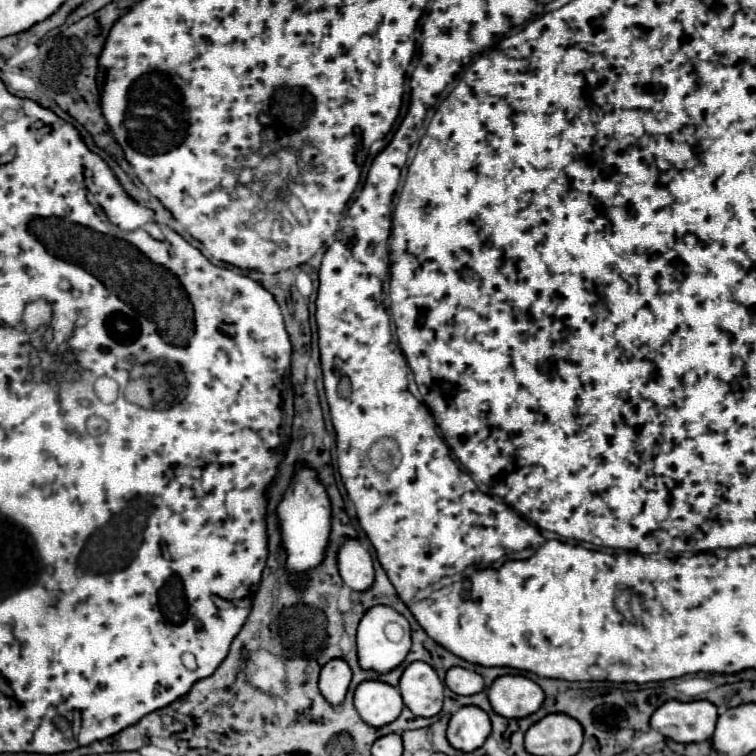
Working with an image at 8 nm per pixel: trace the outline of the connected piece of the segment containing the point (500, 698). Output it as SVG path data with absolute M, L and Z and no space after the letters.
M504 675L488 689L492 709L506 719L522 719L542 707L544 691L528 677Z

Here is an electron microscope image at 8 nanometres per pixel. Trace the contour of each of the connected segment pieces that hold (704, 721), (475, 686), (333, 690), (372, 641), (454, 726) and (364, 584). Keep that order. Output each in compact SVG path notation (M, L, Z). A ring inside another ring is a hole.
M666 701L650 717L650 727L676 743L702 743L712 737L714 727L716 727L716 719L718 719L718 711L710 701L690 701L690 703Z
M454 667L446 673L446 685L456 695L476 695L484 689L484 679L474 671Z
M334 659L330 663L326 663L320 671L320 693L324 695L324 699L330 705L340 705L348 693L348 685L352 679L352 671L348 667L346 661L342 659Z
M376 605L366 611L358 625L358 663L366 671L376 671L384 675L396 669L410 651L410 625L408 621L386 605ZM388 623L398 623L404 627L404 637L400 643L392 643L384 627Z
M462 707L458 709L458 713L450 717L446 739L454 749L470 753L482 747L488 735L490 735L488 715L478 707Z
M346 539L342 545L338 553L338 569L344 583L354 591L366 591L374 583L372 557L356 539Z

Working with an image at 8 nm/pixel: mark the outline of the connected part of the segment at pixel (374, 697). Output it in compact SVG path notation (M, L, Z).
M382 681L360 683L354 693L354 705L362 721L372 727L384 727L396 721L404 709L400 691Z

